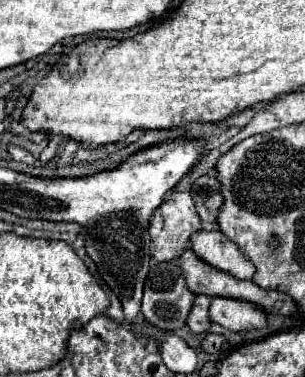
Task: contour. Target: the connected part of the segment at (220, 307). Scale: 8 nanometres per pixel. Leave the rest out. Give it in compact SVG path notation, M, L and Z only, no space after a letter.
M212 298L210 318L212 322L218 322L232 332L260 330L268 326L266 314L262 310L256 310L252 308L252 304L238 302L232 298Z

